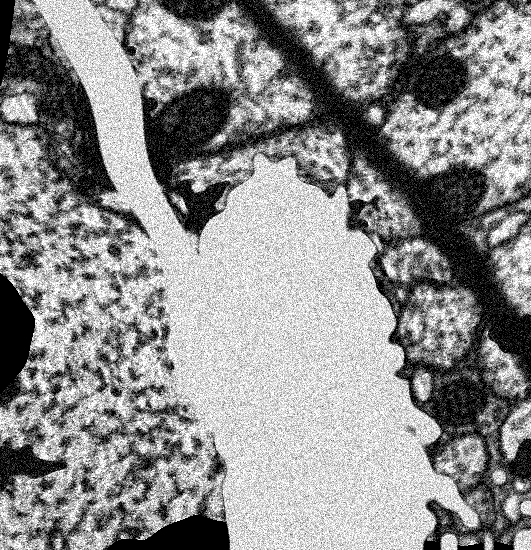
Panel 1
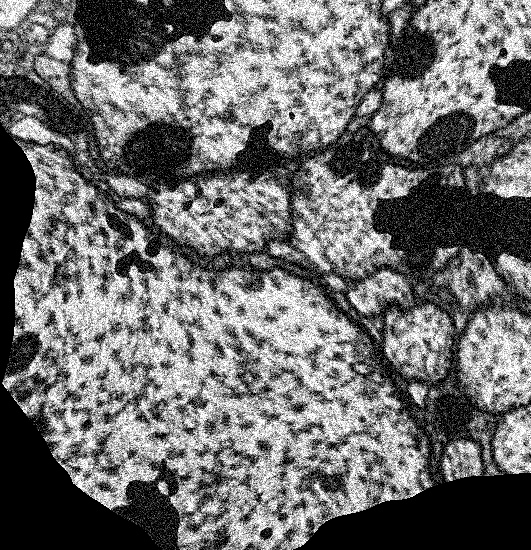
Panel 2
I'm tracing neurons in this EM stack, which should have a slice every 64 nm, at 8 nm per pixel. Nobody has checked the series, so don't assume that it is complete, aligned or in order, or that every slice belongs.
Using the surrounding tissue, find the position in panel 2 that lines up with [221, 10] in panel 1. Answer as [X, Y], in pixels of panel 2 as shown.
[155, 64]

